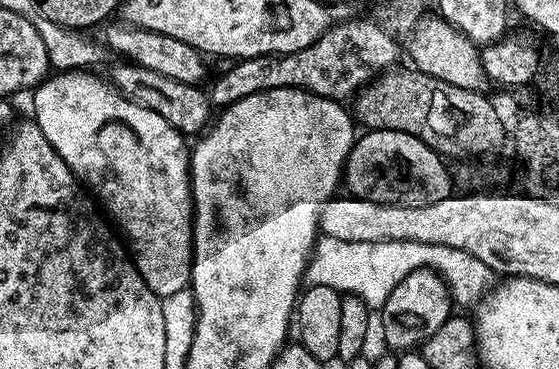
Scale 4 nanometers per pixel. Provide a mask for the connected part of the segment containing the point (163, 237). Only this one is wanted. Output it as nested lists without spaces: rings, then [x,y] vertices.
[[[60,71],[49,76],[34,89],[34,120],[38,127],[42,127],[46,139],[50,139],[50,147],[62,155],[76,180],[91,190],[122,237],[124,232],[127,252],[146,287],[163,299],[174,295],[174,291],[189,288],[192,280],[192,177],[188,173],[190,145],[184,142],[187,141],[185,134],[173,131],[154,111],[141,109],[138,103],[117,93],[105,78],[103,81],[96,75],[92,71]]]

